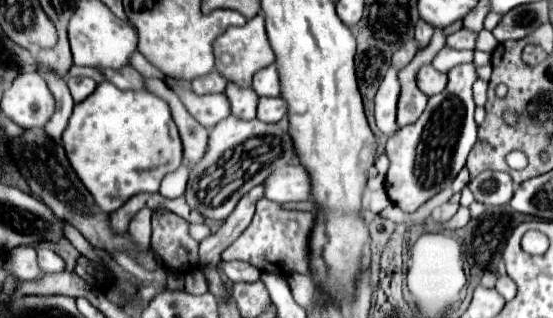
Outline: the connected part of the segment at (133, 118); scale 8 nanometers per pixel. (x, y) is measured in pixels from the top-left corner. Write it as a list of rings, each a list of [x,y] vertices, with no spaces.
[[[104,81],[102,85],[98,85],[90,97],[74,105],[70,123],[62,133],[62,143],[64,143],[64,151],[68,153],[68,161],[72,161],[72,169],[76,169],[76,175],[80,177],[80,181],[84,181],[94,201],[106,213],[112,213],[118,207],[122,207],[138,191],[148,193],[148,191],[142,191],[148,185],[154,185],[154,183],[148,183],[148,177],[152,181],[152,177],[156,175],[156,191],[158,191],[162,177],[174,171],[182,161],[182,141],[172,121],[168,103],[150,91],[116,89],[116,85],[112,85],[110,81]]]

